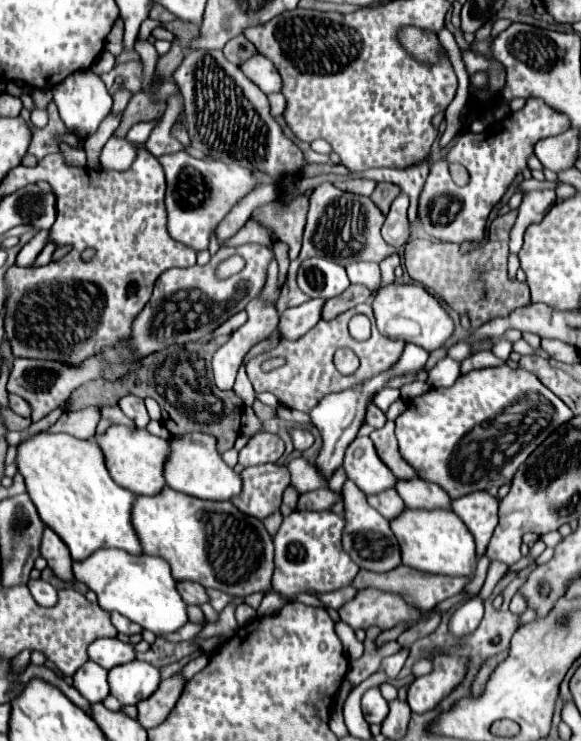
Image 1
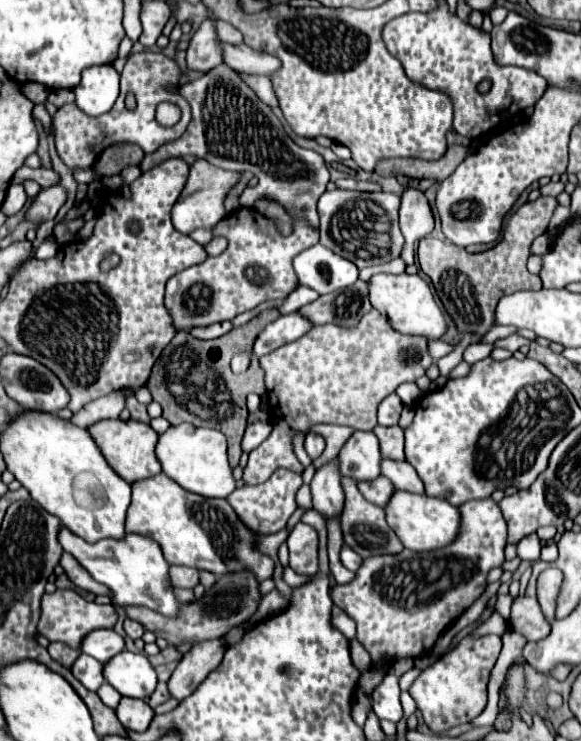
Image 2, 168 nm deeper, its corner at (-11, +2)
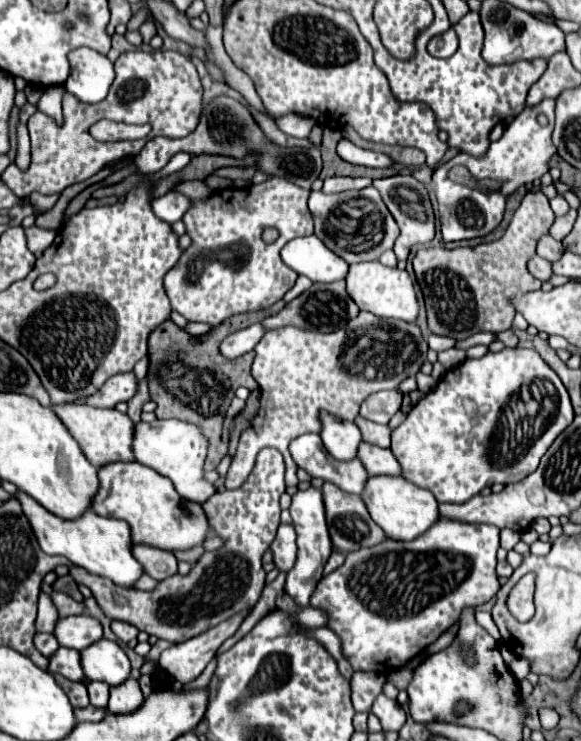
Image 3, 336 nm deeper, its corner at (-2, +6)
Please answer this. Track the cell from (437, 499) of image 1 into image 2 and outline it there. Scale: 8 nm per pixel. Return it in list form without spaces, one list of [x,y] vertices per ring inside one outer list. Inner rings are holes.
[[[383,459],[381,471],[383,471],[385,477],[391,479],[391,483],[395,485],[395,489],[425,495],[425,485],[423,485],[421,477],[417,475],[417,471],[415,471],[407,461],[391,461],[391,459]]]

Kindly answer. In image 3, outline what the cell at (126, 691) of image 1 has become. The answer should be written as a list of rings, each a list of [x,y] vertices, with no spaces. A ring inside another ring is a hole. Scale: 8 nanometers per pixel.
[[[100,639],[86,651],[80,651],[80,659],[88,681],[106,681],[108,685],[118,685],[130,677],[130,661],[116,641]]]

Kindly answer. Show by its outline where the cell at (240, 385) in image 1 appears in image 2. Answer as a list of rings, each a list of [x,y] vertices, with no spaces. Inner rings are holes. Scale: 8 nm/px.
[[[289,313],[289,315],[281,315],[279,319],[275,319],[273,323],[269,323],[261,335],[255,341],[253,353],[257,359],[261,359],[263,355],[283,347],[285,343],[291,343],[295,339],[301,339],[301,335],[307,335],[307,331],[311,331],[313,323],[309,319],[305,319],[301,313]]]

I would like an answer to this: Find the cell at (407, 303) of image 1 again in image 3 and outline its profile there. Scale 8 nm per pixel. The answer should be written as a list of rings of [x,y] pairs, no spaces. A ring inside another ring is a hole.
[[[380,261],[368,263],[352,263],[346,273],[346,293],[354,299],[360,311],[374,313],[378,317],[392,317],[402,321],[416,321],[418,315],[418,301],[414,293],[412,279],[406,271],[384,267]]]

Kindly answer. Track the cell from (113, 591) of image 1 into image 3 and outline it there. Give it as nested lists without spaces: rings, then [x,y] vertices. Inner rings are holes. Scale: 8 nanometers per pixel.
[[[16,491],[16,499],[22,503],[22,511],[26,519],[30,519],[32,531],[48,555],[62,555],[70,559],[74,565],[84,567],[86,571],[94,575],[102,575],[112,579],[120,587],[130,587],[140,575],[142,575],[142,565],[134,559],[130,547],[130,527],[122,519],[110,519],[110,517],[100,517],[94,511],[86,511],[82,519],[58,519],[58,515],[50,515],[38,501],[30,499],[30,495]]]

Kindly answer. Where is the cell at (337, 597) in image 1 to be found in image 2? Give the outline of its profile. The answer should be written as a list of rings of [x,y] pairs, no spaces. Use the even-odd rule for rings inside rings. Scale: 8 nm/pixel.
[[[285,567],[285,569],[283,569],[283,581],[285,581],[285,583],[291,587],[291,589],[303,587],[303,585],[307,585],[311,579],[313,579],[313,577],[303,577],[303,575],[293,573],[289,567]]]

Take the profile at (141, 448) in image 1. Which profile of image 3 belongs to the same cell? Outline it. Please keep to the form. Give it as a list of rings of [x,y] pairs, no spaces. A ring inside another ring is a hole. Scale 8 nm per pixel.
[[[84,403],[52,405],[52,411],[68,427],[70,435],[78,441],[84,457],[94,467],[102,467],[106,463],[116,463],[116,461],[134,461],[134,455],[132,455],[134,423],[130,421],[130,417],[126,413],[120,413],[116,409],[94,409]]]

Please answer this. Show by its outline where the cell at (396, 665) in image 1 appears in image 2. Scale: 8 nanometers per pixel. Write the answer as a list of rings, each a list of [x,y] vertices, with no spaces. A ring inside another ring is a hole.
[[[387,673],[371,693],[371,701],[373,701],[373,711],[377,713],[379,719],[397,723],[403,715],[401,703],[399,703],[399,677],[393,673]]]

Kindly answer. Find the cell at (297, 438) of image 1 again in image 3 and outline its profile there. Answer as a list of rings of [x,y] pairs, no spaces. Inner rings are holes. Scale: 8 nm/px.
[[[308,433],[300,435],[290,443],[290,453],[294,463],[304,469],[310,477],[320,477],[324,481],[336,483],[340,489],[348,493],[360,495],[364,489],[364,483],[368,479],[366,469],[358,459],[352,459],[350,463],[336,461],[322,445],[320,435]]]

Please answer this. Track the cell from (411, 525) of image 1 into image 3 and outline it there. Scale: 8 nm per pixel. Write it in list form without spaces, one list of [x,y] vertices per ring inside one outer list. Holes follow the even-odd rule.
[[[374,475],[366,481],[366,491],[362,491],[362,501],[368,507],[368,513],[372,519],[384,529],[386,537],[398,539],[398,541],[410,541],[422,535],[426,529],[430,529],[438,521],[438,501],[428,489],[422,489],[404,477],[394,475]]]

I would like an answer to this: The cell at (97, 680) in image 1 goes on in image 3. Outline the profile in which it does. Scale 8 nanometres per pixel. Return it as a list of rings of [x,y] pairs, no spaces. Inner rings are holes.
[[[60,647],[50,655],[48,673],[60,673],[70,681],[84,681],[84,671],[80,665],[80,653],[70,651],[68,647]]]

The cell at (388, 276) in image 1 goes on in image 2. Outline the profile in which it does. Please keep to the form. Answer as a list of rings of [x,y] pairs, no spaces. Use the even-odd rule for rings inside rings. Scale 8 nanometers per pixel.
[[[401,197],[399,227],[405,237],[405,247],[401,259],[405,265],[413,265],[413,245],[433,231],[433,213],[425,197]]]

